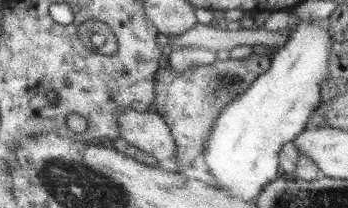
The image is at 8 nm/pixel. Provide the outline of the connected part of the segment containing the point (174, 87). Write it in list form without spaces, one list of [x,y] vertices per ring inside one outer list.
[[[249,54],[244,58],[220,61],[200,65],[178,75],[168,66],[157,69],[155,73],[154,101],[156,113],[161,115],[175,141],[175,161],[178,170],[181,165],[198,162],[209,136],[210,128],[220,110],[236,96],[248,89],[255,77],[269,69],[269,55]]]

